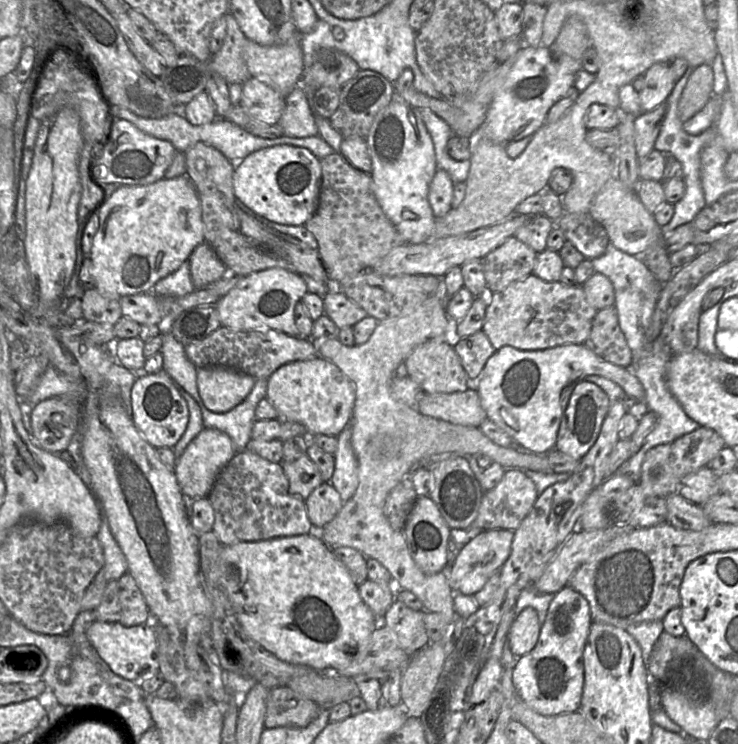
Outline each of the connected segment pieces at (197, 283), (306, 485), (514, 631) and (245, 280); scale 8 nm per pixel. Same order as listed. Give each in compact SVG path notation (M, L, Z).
M206 241L193 250L188 260L191 281L195 289L205 288L217 281L227 268Z
M307 455L291 461L283 460L281 466L289 481L289 493L303 500L324 482L316 464Z
M525 608L513 621L507 635L511 652L523 656L531 652L537 644L541 625L535 609Z
M269 268L243 276L235 287L220 297L215 307L221 326L232 330L274 329L300 337L294 308L307 292L306 282L300 274L283 268Z

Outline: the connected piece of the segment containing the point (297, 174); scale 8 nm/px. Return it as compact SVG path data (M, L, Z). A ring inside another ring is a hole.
M288 144L276 145L252 152L239 161L233 173L235 197L262 217L283 225L304 225L315 213L321 186L320 160L308 149Z

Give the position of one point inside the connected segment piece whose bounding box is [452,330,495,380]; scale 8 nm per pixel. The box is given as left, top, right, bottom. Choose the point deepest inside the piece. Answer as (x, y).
(473, 351)

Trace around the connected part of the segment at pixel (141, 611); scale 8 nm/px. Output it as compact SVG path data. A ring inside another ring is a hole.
M126 572L118 580L121 605L120 623L126 627L143 624L151 619L144 596L131 574Z

